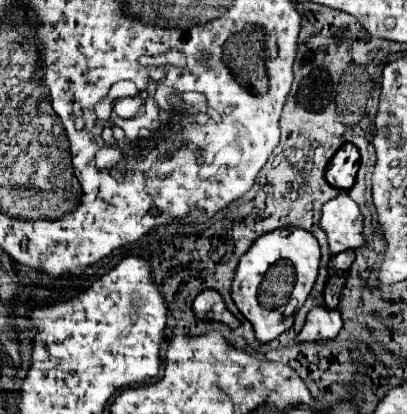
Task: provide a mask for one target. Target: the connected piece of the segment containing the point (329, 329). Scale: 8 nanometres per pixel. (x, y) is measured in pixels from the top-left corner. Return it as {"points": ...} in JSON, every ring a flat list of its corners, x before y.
{"points":[[323,306,313,308,307,314,305,326,299,332,299,342,321,342,321,340,335,340,339,330,343,328,341,314,337,310,327,310]]}

